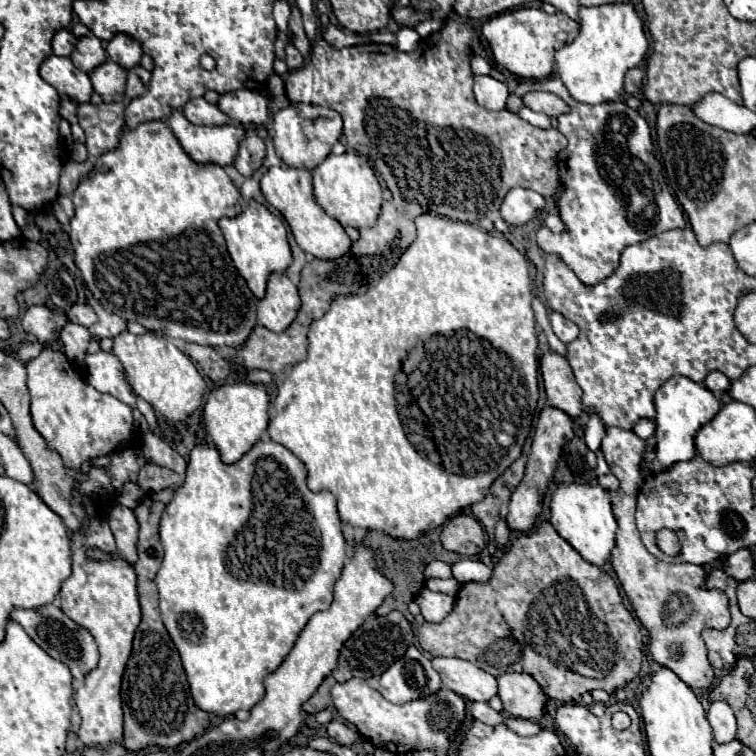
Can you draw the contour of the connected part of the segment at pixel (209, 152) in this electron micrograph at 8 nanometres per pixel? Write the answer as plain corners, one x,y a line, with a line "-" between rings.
174,109
168,119
170,129
178,137
184,151
198,163
220,163
232,165
238,145
244,137
244,129
236,125
224,127
202,127
192,125
180,109

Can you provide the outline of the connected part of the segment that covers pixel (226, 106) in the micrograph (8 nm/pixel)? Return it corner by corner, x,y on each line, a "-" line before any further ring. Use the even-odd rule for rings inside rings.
240,89
222,93
218,107
236,123
242,125
262,125
268,121
268,97
266,93
256,93
250,89

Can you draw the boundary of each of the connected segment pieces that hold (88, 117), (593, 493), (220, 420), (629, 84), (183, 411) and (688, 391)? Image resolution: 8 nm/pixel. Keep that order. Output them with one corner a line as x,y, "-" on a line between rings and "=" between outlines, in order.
84,103
78,105
80,127
86,133
88,153
98,157
118,147
120,133
124,129
124,103
=
570,483
570,485
558,485
558,489
552,495
550,503
550,523
558,531
562,539
566,539
574,551
588,563
602,567
610,551
614,549
614,537
616,537
616,519
612,515
612,507
608,491
600,485
582,485
582,483
=
226,383
210,391
204,405
204,423
224,463
234,463
236,459
240,459
240,455
244,455
244,451
250,451
252,443
262,437
268,427
268,403
270,397
266,389
254,383
=
640,67
628,69
626,79
624,79
624,91
630,95
638,95
642,85
644,85
644,71
=
124,331
114,337
112,351
120,359
132,391
148,401
154,411
158,411
168,421
184,421
200,407
206,383
192,359
182,353
168,337
154,331
144,335
132,335
130,331
=
676,375
670,377
654,395
656,405
656,455
654,455
654,473
664,471
664,467
670,467
678,461
688,461
696,455
694,449
694,435
696,431
708,423
718,411
720,401
712,391
708,391
704,385
694,383
688,377

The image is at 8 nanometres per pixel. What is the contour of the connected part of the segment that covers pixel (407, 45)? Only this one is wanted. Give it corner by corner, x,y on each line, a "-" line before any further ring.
402,27
398,29
398,49
400,51
414,51
416,49
416,43
420,41
418,33
414,29
408,29
408,27

